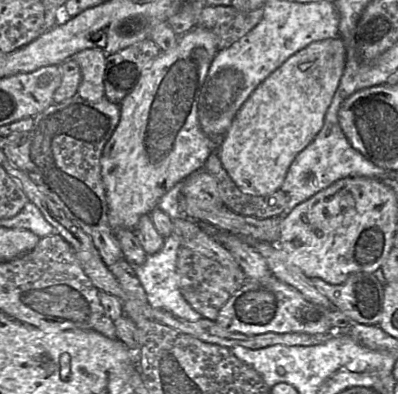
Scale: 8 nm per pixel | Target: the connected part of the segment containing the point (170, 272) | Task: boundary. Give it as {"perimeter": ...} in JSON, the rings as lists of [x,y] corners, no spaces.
{"perimeter":[[[172,232],[169,237],[164,239],[160,251],[152,255],[146,255],[144,263],[132,266],[146,292],[147,301],[151,307],[163,309],[188,321],[196,321],[203,317],[187,302],[180,290],[179,275],[177,274],[177,259],[180,247],[179,237]]]}

